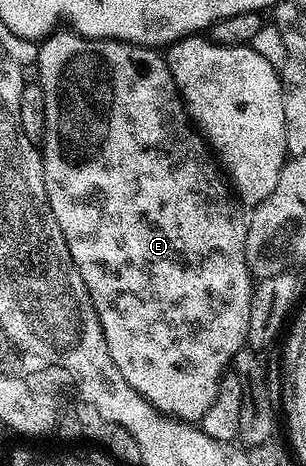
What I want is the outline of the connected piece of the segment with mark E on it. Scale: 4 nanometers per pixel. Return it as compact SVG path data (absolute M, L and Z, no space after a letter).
M71 31L60 32L53 32L39 42L40 54L36 57L36 65L40 68L38 82L45 95L46 123L42 156L50 211L54 211L58 227L62 227L62 235L82 275L82 283L86 283L86 291L90 291L90 299L102 323L110 359L114 359L114 367L118 367L122 379L126 379L134 391L138 391L161 412L181 419L198 419L210 409L220 379L231 366L232 356L245 348L248 340L254 278L244 258L244 240L248 234L245 214L240 214L241 206L234 200L233 190L221 166L214 160L208 142L194 128L184 98L176 90L168 70L167 60L161 54L159 57L155 48L131 45L129 41L100 41L97 37L81 37Z

